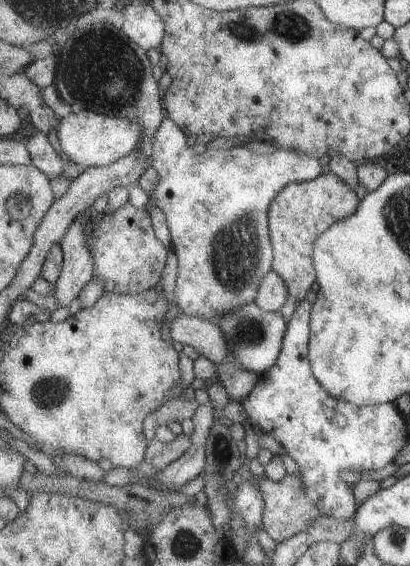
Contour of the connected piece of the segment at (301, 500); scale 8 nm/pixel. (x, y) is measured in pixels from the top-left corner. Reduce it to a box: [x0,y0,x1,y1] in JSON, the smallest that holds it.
[233,464,321,545]

